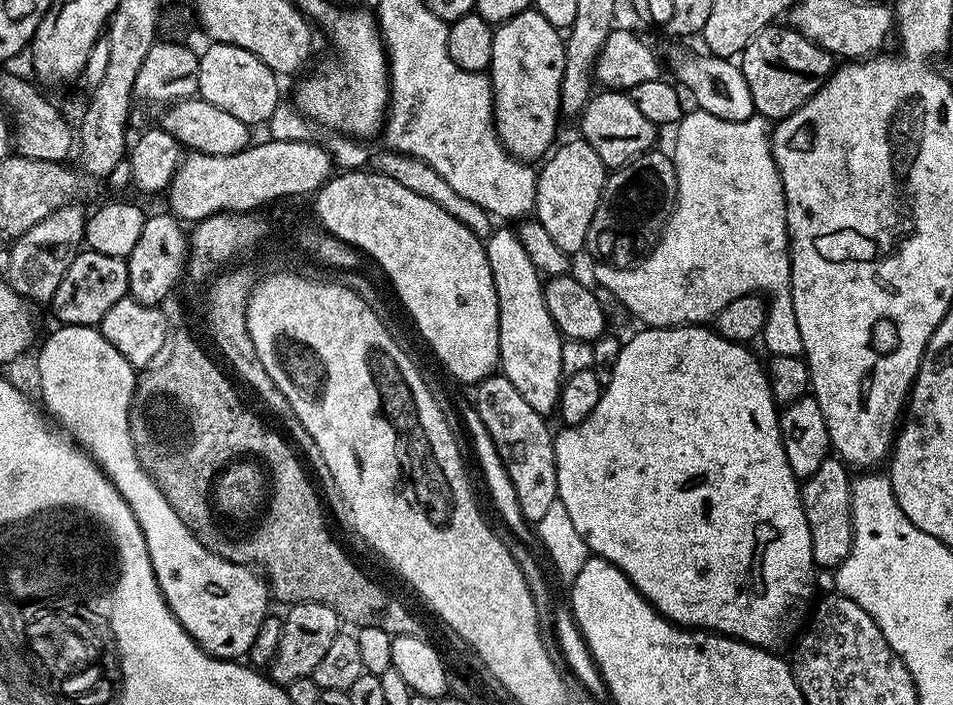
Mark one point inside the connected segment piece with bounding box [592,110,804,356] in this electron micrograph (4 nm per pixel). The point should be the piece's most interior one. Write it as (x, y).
(727, 238)

